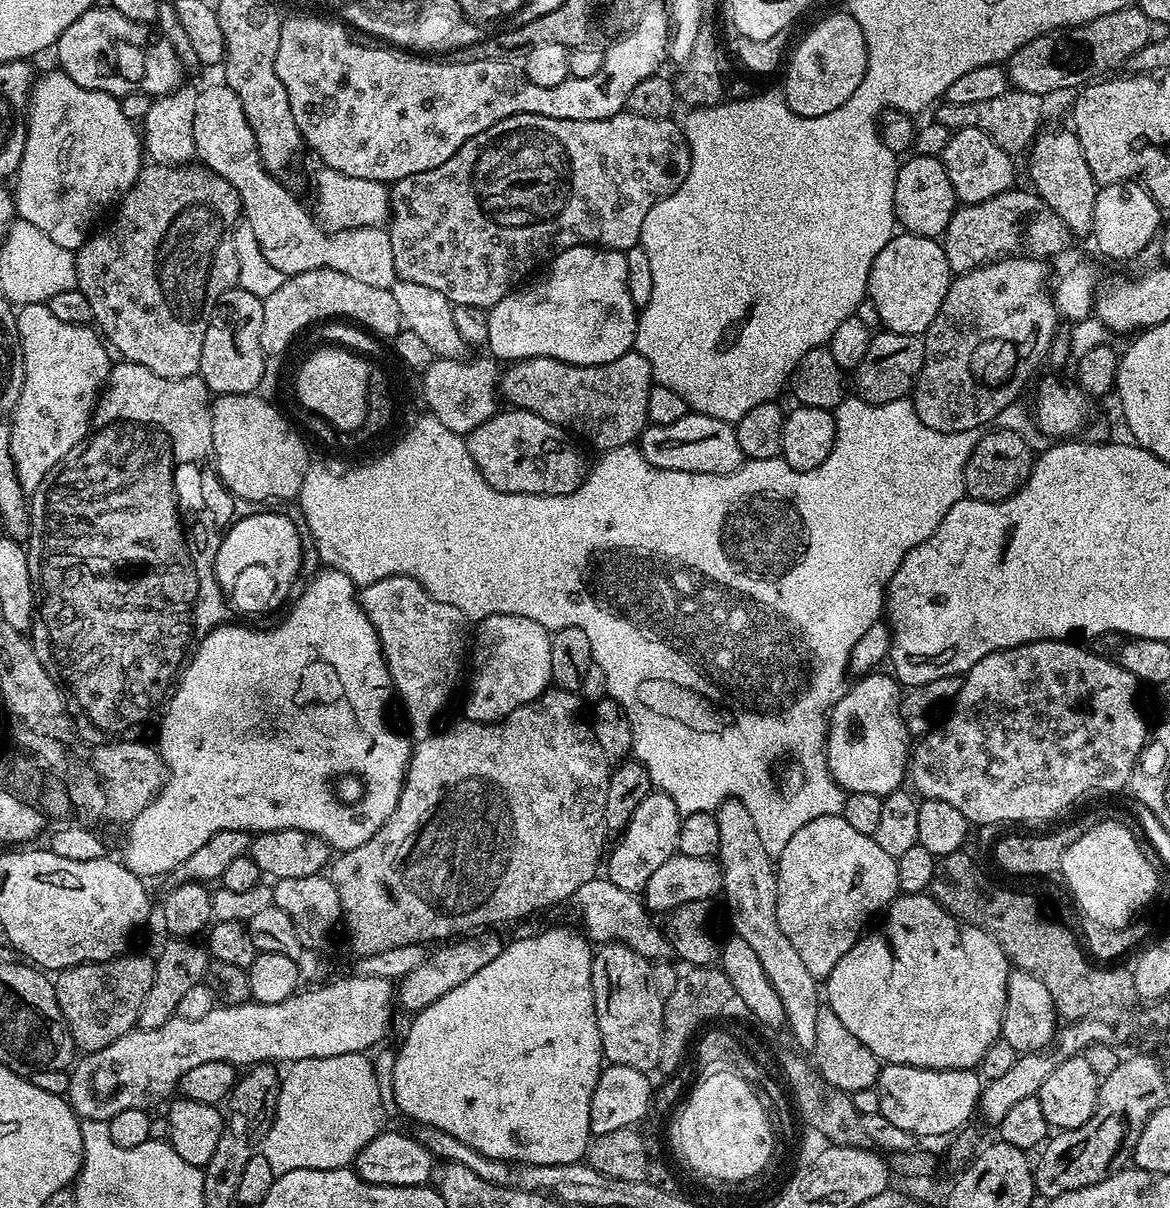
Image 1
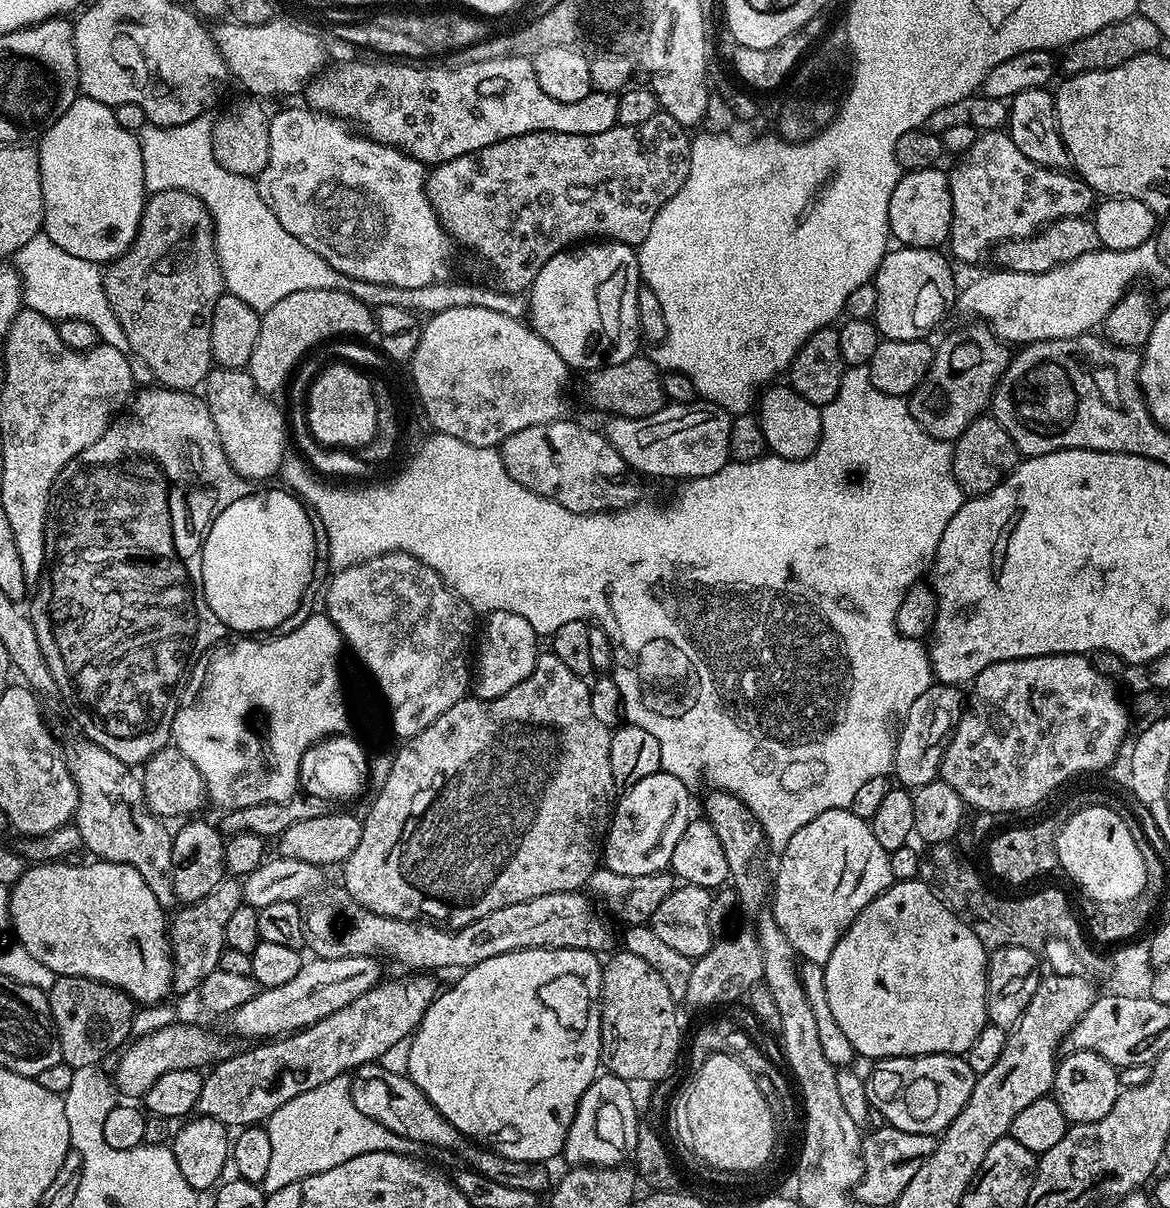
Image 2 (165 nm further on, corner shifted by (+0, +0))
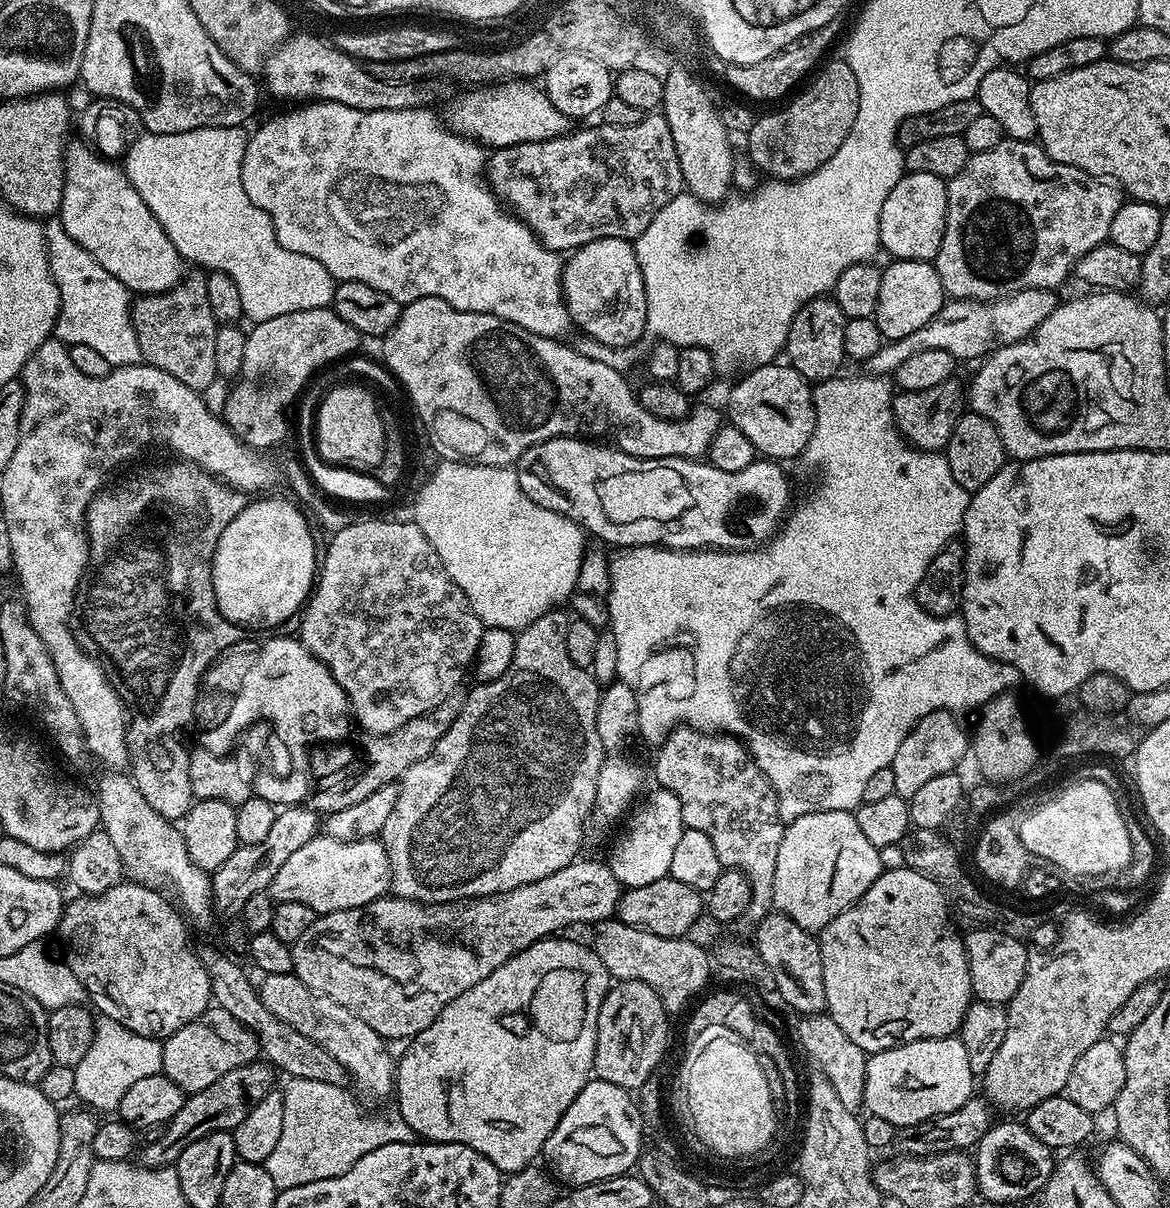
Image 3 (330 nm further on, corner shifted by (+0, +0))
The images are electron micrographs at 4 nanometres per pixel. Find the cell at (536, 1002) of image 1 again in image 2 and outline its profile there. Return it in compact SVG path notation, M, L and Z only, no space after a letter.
M531 948L530 950L518 950L510 954L498 954L498 958L486 958L486 962L478 962L473 968L467 969L463 973L464 976L457 982L453 988L448 988L439 993L433 1000L430 1007L426 1010L426 1014L422 1018L422 1022L416 1027L416 1031L410 1037L408 1048L408 1068L407 1075L411 1076L417 1086L422 1090L422 1094L426 1094L426 1098L430 1098L430 1102L434 1104L437 1110L446 1117L449 1122L455 1126L464 1136L471 1138L473 1141L479 1142L483 1147L490 1148L492 1151L502 1154L506 1158L512 1158L518 1162L526 1162L527 1164L544 1164L552 1160L555 1156L559 1157L564 1150L566 1142L566 1134L572 1125L574 1114L578 1110L578 1102L582 1098L582 1094L586 1094L586 1090L593 1082L596 1081L598 1073L601 1071L600 1063L600 983L602 982L602 960L595 952L587 952L586 950L578 950L577 948Z

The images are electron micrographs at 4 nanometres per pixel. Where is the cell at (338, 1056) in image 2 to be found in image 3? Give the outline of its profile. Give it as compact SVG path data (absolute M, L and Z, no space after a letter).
M253 1062L238 1066L238 1070L230 1070L230 1074L222 1074L218 1082L206 1086L206 1090L191 1093L185 1099L182 1110L174 1114L166 1127L159 1133L153 1144L148 1144L139 1153L138 1160L145 1168L167 1168L175 1165L176 1159L190 1146L190 1142L198 1142L198 1138L206 1138L206 1134L215 1132L231 1132L250 1114L250 1110L273 1087L274 1069L267 1062Z

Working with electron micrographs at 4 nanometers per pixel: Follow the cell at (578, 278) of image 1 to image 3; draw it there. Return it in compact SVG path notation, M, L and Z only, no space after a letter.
M598 238L575 249L563 261L564 301L572 323L597 345L626 348L635 345L648 326L646 290L640 263L631 240Z

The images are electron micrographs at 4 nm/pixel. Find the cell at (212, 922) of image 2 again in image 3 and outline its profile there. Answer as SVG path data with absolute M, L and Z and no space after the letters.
M284 806L277 811L274 818L274 830L270 830L267 838L257 844L240 844L211 873L212 878L212 911L217 917L239 917L242 906L250 899L250 894L266 892L274 882L274 874L282 870L286 858L294 854L294 850L302 850L306 842L310 842L321 831L322 820L317 813L307 806Z

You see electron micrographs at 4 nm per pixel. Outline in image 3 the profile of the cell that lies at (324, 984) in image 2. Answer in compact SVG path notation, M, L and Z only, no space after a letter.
M210 1006L198 1018L186 1022L182 1030L163 1041L162 1072L170 1078L185 1094L206 1090L213 1082L218 1082L222 1074L238 1070L238 1066L251 1064L257 1059L258 1045L256 1035L238 1022L226 1010Z

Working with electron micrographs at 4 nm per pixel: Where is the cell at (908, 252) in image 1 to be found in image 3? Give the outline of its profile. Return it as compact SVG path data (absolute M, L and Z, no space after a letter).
M893 259L892 265L881 271L881 286L874 319L878 330L885 341L906 338L906 334L914 334L914 330L926 326L934 314L946 302L946 293L940 275L936 272L935 263L927 260Z

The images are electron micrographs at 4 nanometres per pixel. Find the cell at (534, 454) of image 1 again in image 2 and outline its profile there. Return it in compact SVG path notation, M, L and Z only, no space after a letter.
M571 418L526 426L526 430L510 434L498 451L501 464L514 482L566 506L571 512L619 512L645 499L641 481L604 437L603 431L583 428Z

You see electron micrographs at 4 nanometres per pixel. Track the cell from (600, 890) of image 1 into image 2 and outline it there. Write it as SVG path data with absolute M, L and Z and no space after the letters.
M580 890L542 894L542 898L514 902L514 906L502 906L502 910L486 914L486 918L478 918L466 926L451 930L432 922L399 920L374 914L357 900L340 896L320 900L312 909L304 912L307 951L312 951L311 955L321 960L347 956L375 957L376 952L385 952L396 960L405 960L416 968L424 968L420 970L467 970L478 962L486 962L486 958L498 958L498 954L518 950L577 948L604 954L613 947L611 926L600 917L601 909Z

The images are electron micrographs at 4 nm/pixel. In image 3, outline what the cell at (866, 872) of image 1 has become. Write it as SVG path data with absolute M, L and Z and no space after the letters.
M826 810L806 814L791 821L782 834L782 846L778 846L778 866L774 866L776 889L772 895L772 907L775 911L786 914L786 918L798 922L798 926L807 932L819 934L831 920L838 918L838 914L860 901L862 894L870 890L881 871L880 850L871 844L866 834L862 834L852 812Z

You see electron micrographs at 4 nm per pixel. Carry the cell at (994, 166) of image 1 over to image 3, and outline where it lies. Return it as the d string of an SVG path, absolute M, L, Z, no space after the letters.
M1005 138L1002 142L998 142L998 146L993 146L990 150L971 153L966 166L962 166L962 170L958 170L958 174L954 174L954 178L947 181L947 186L946 230L942 234L942 246L938 250L934 263L945 293L953 300L1000 300L1004 296L1012 296L1022 290L1059 289L1059 284L1067 276L1073 275L1076 263L1086 254L1090 254L1090 250L1094 250L1094 246L1108 240L1110 222L1114 222L1114 214L1118 214L1120 207L1126 203L1119 187L1095 176L1088 176L1078 166L1066 166L1062 162L1054 162L1054 158L1050 158L1044 153L1044 149L1040 147L1039 143L1031 140L1009 140Z

